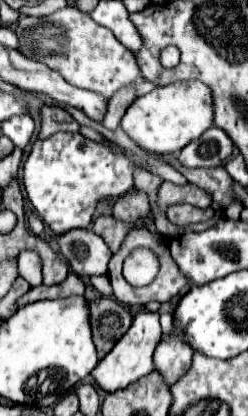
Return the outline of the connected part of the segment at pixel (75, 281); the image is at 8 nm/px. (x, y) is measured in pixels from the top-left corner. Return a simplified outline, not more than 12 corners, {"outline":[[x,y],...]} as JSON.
{"outline":[[73,272],[61,284],[29,288],[19,306],[43,298],[83,294],[83,280]]}

